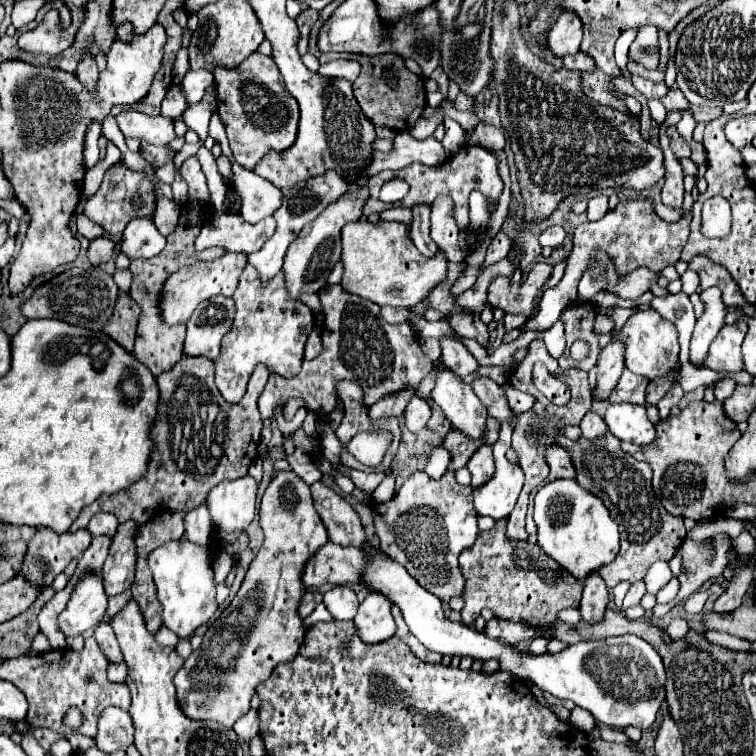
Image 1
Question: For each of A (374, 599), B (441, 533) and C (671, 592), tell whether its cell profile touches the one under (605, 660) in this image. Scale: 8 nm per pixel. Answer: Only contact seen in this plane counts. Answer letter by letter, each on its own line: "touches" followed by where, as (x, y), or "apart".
A: touches (384, 596)
B: touches (417, 580)
C: apart

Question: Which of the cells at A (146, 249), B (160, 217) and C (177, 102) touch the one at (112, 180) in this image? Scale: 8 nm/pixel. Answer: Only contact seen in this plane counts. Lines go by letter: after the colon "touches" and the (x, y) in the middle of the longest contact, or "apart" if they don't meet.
A: touches (133, 218)
B: touches (154, 203)
C: apart

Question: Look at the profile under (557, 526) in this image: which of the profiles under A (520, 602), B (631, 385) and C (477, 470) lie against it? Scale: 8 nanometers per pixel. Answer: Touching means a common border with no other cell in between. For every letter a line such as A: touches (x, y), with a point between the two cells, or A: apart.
A: touches (558, 563)
B: apart
C: apart

